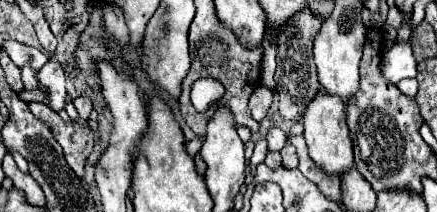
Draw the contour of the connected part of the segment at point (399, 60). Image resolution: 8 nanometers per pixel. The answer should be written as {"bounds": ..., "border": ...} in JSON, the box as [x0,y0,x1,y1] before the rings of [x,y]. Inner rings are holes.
{"bounds":[381,42,415,84],"border":[[[395,42],[385,54],[381,62],[383,76],[397,84],[403,78],[415,78],[415,58],[409,42]]]}

